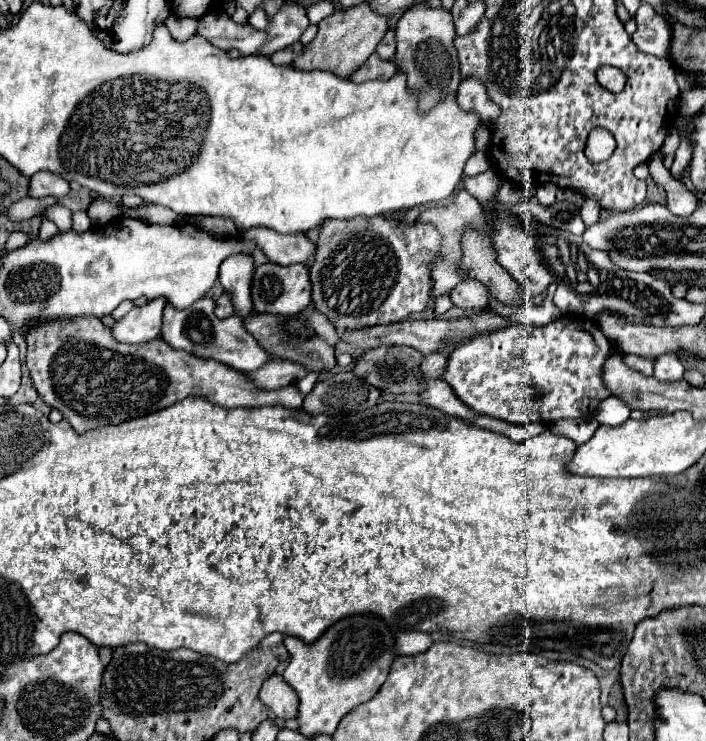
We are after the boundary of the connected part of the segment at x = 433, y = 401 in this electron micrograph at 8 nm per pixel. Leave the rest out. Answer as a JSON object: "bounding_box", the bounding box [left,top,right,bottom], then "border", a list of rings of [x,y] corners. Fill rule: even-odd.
{"bounding_box":[419,379,477,421],"border":[[[427,379],[425,383],[425,389],[419,393],[423,405],[429,405],[429,407],[435,407],[443,413],[449,413],[453,417],[459,417],[463,421],[473,421],[473,417],[477,417],[465,403],[461,403],[453,389],[441,381],[441,379]]]}

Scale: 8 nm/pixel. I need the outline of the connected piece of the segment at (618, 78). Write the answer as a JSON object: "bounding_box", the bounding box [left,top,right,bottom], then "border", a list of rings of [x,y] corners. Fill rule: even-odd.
{"bounding_box":[596,65,627,92],"border":[[[609,65],[600,66],[596,71],[596,76],[599,84],[612,92],[621,91],[627,79],[623,71]]]}

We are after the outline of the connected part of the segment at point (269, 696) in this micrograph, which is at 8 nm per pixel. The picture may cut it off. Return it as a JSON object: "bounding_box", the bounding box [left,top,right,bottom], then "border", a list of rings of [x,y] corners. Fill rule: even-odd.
{"bounding_box":[261,673,299,719],"border":[[[273,673],[265,681],[263,693],[261,693],[261,701],[279,719],[295,719],[297,717],[297,709],[299,709],[297,693],[277,673]]]}

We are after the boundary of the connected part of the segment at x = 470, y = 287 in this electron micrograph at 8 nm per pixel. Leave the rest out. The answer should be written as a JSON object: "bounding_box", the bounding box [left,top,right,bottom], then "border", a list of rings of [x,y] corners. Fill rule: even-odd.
{"bounding_box":[449,281,489,311],"border":[[[461,281],[459,285],[455,285],[455,289],[451,289],[449,293],[453,305],[467,309],[467,311],[485,311],[489,307],[489,299],[487,299],[487,289],[483,287],[483,283],[479,281]]]}

